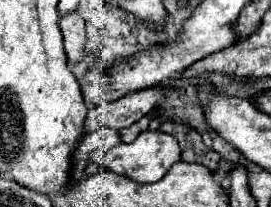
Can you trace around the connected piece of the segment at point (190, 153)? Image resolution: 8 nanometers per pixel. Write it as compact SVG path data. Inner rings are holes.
M164 122L160 126L160 130L172 134L180 142L184 162L200 162L200 164L208 166L210 170L214 170L218 166L220 154L214 150L206 150L202 144L202 136L196 130L192 130L190 126L176 124L176 122Z

